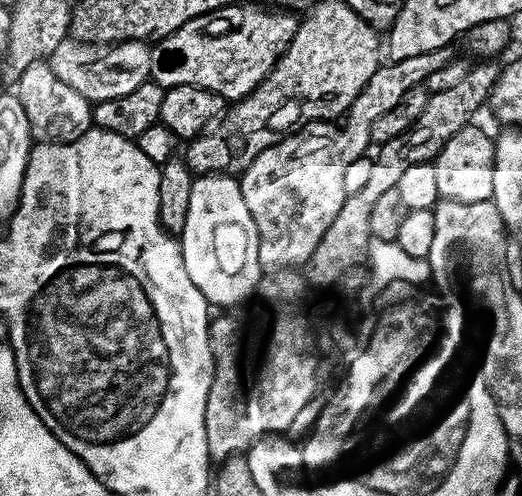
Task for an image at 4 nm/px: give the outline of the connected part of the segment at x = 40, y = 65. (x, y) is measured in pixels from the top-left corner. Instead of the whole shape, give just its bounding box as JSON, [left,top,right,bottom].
[18,61,93,143]

